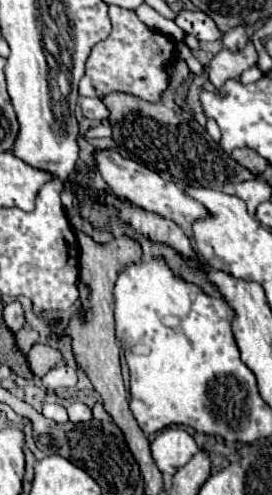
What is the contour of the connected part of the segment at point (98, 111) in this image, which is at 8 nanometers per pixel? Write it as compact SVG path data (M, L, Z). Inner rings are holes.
M79 96L79 106L81 106L83 116L89 118L89 120L105 120L105 118L109 118L109 110L105 108L105 104L101 104L99 98Z

